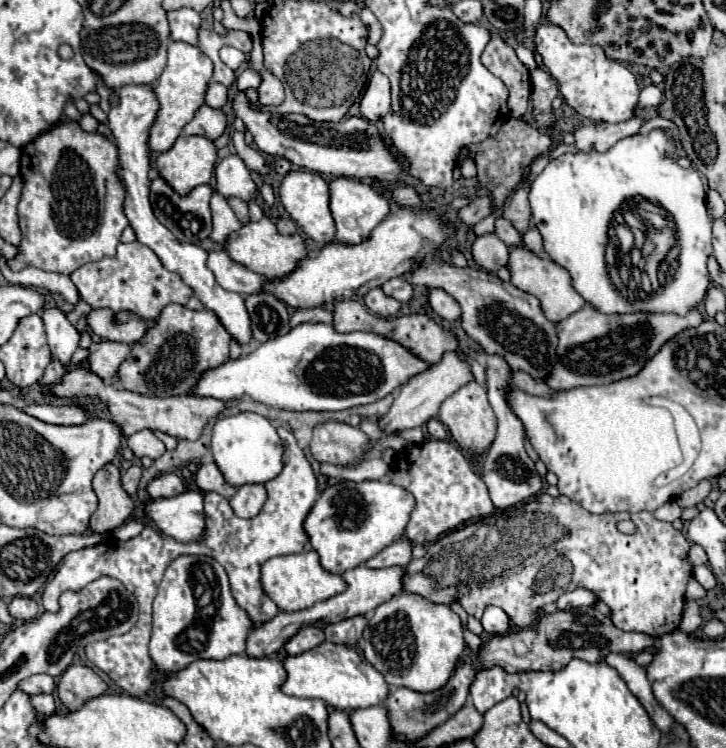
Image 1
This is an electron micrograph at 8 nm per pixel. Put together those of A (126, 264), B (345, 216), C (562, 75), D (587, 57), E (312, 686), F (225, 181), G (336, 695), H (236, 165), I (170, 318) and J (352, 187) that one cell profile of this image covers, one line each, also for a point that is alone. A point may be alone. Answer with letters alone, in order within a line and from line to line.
A
B J
C D
E G
F H
I

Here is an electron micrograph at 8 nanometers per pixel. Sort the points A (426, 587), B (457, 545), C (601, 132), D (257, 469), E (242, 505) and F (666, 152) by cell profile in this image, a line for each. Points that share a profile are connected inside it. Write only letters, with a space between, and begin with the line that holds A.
A B
C
D
E
F

